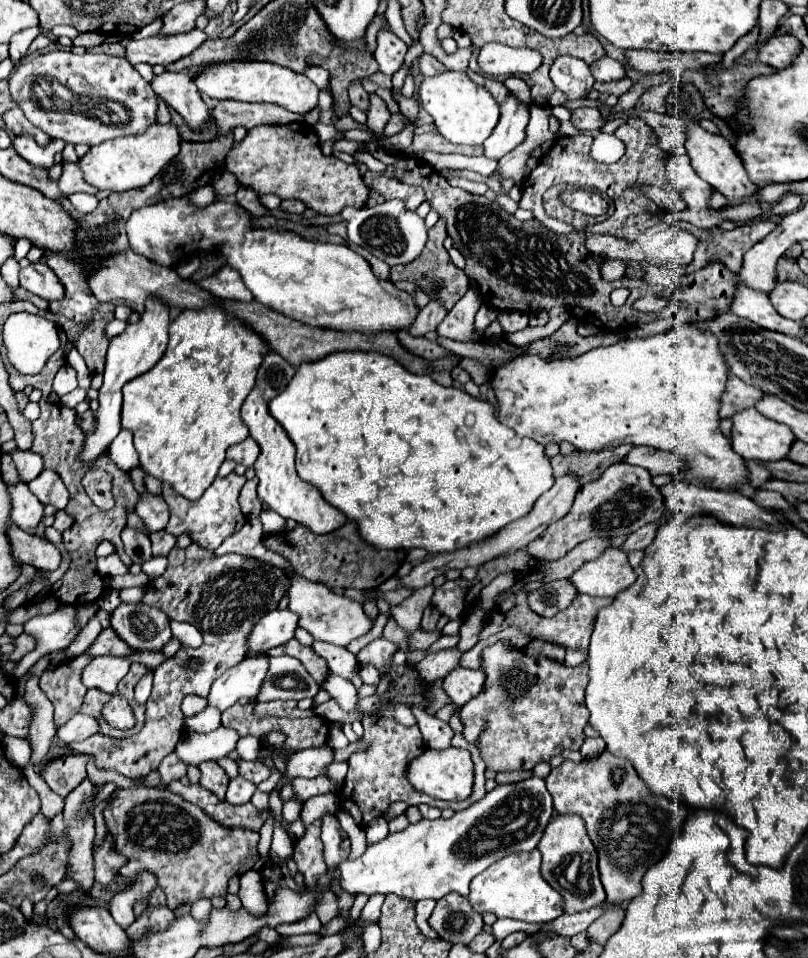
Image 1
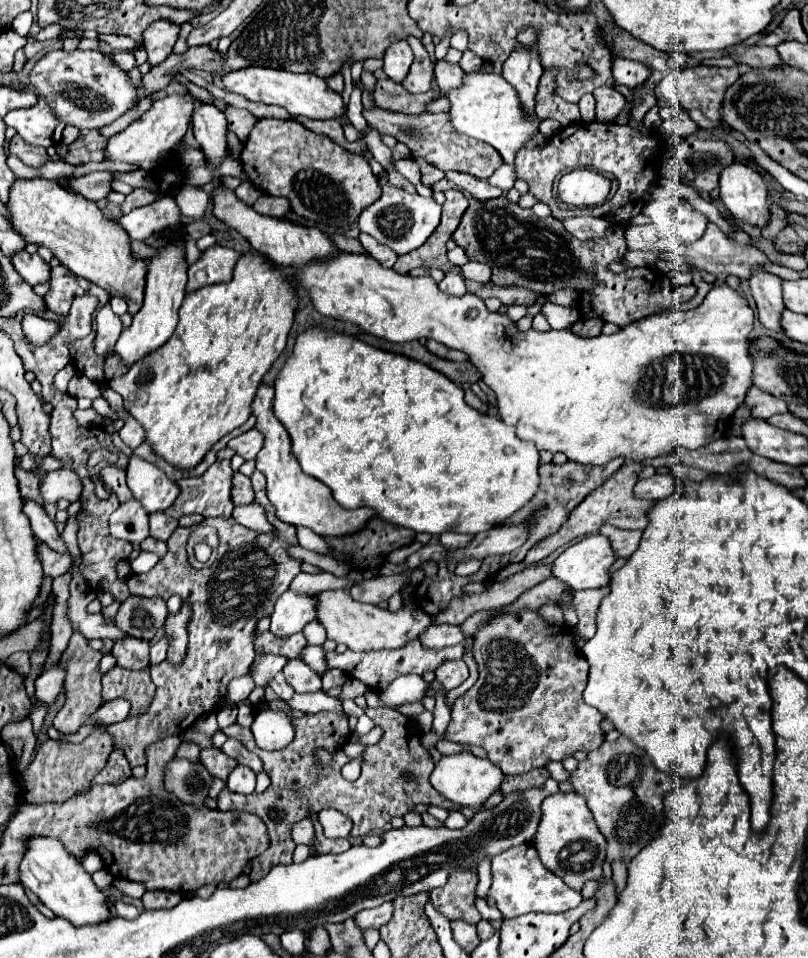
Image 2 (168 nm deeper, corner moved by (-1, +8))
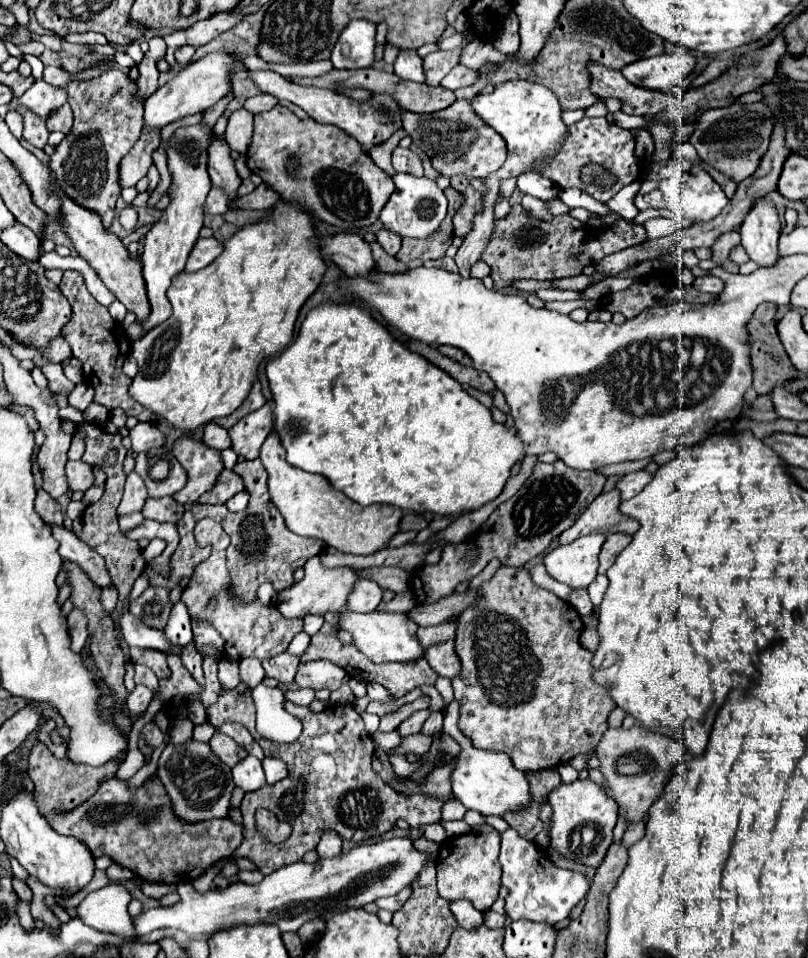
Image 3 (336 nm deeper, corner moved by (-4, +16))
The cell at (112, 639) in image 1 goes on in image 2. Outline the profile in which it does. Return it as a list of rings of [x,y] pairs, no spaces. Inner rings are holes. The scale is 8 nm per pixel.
[[[126,636],[124,640],[116,640],[112,646],[112,654],[122,668],[148,668],[148,642]]]

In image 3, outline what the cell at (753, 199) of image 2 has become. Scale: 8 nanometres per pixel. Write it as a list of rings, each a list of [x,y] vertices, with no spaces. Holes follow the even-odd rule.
[[[761,198],[741,224],[741,246],[759,268],[769,268],[779,262],[779,232],[781,224],[775,206],[767,198]]]

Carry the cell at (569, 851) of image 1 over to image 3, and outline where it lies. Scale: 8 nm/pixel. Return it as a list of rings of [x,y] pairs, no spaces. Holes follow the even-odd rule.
[[[575,780],[571,784],[561,784],[559,788],[555,788],[551,794],[549,794],[549,800],[551,800],[551,808],[553,808],[553,830],[551,830],[551,842],[549,846],[557,852],[561,852],[563,856],[567,858],[573,858],[585,866],[593,866],[597,868],[605,854],[607,854],[607,848],[609,844],[613,842],[613,828],[617,824],[617,802],[605,794],[605,790],[591,782],[591,780]],[[585,824],[597,824],[601,826],[601,840],[599,844],[595,846],[595,850],[587,856],[577,856],[575,852],[571,852],[571,834],[575,828],[579,826],[585,826]]]

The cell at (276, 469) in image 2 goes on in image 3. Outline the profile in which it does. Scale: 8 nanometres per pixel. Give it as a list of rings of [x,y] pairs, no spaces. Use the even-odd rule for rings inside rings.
[[[275,432],[265,440],[261,448],[261,462],[269,472],[269,494],[273,504],[279,508],[279,512],[285,518],[285,524],[291,532],[307,538],[323,540],[327,546],[355,556],[367,556],[375,554],[391,542],[391,538],[399,532],[399,522],[403,518],[401,508],[385,506],[385,504],[373,504],[373,506],[361,506],[349,500],[343,492],[335,490],[329,480],[317,474],[309,474],[301,468],[291,466],[285,460],[285,448],[281,446]]]

